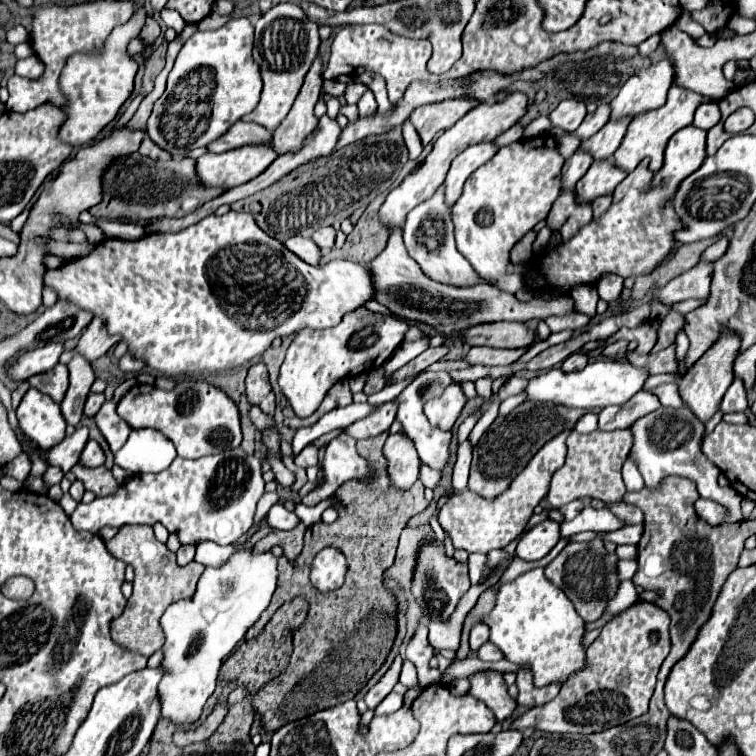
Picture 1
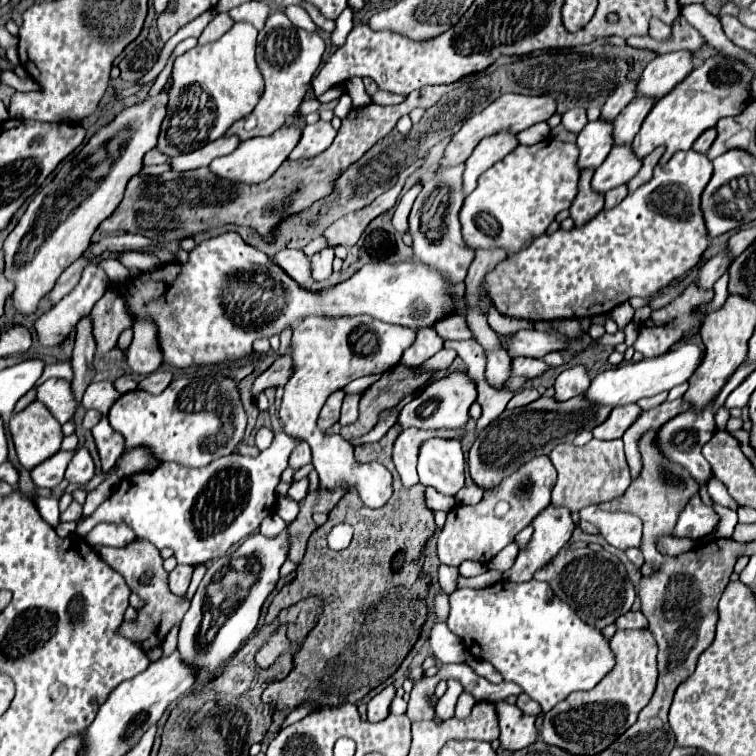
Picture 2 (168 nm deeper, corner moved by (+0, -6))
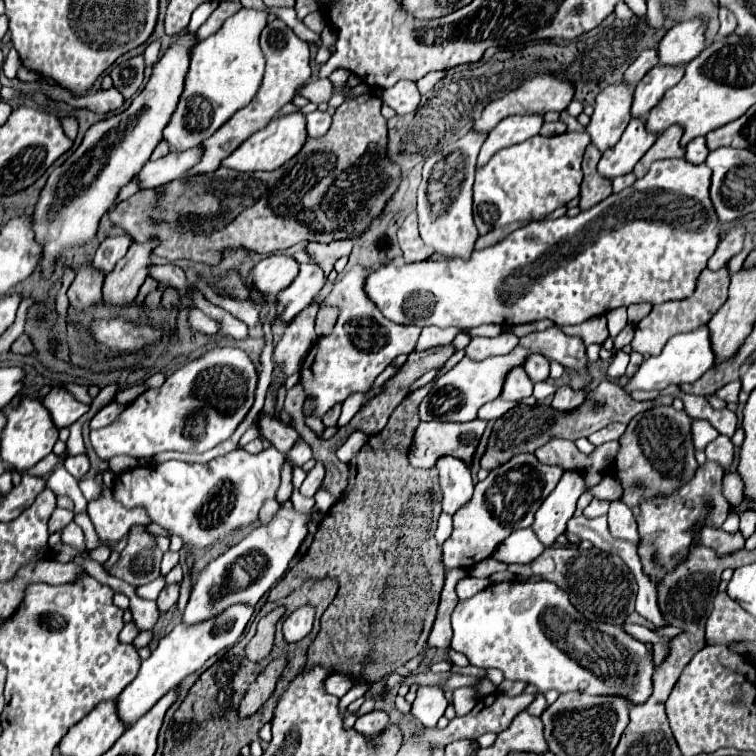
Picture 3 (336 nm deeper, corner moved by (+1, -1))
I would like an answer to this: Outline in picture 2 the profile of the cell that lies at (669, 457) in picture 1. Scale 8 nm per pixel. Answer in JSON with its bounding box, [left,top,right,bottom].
[655,408,715,486]

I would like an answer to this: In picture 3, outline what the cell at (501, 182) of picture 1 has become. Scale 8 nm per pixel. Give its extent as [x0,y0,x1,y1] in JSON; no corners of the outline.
[474,131,590,235]

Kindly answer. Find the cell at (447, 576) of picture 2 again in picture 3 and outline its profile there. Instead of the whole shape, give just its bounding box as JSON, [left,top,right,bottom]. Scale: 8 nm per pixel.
[456,577,488,601]

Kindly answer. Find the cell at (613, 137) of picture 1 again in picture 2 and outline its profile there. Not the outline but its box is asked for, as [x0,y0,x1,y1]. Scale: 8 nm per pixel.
[613,98,653,144]

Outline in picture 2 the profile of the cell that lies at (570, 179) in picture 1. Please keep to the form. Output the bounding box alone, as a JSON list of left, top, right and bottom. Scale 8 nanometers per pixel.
[577,122,613,170]

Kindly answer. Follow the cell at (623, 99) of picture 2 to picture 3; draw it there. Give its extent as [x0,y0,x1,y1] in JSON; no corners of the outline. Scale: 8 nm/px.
[624,47,658,83]

